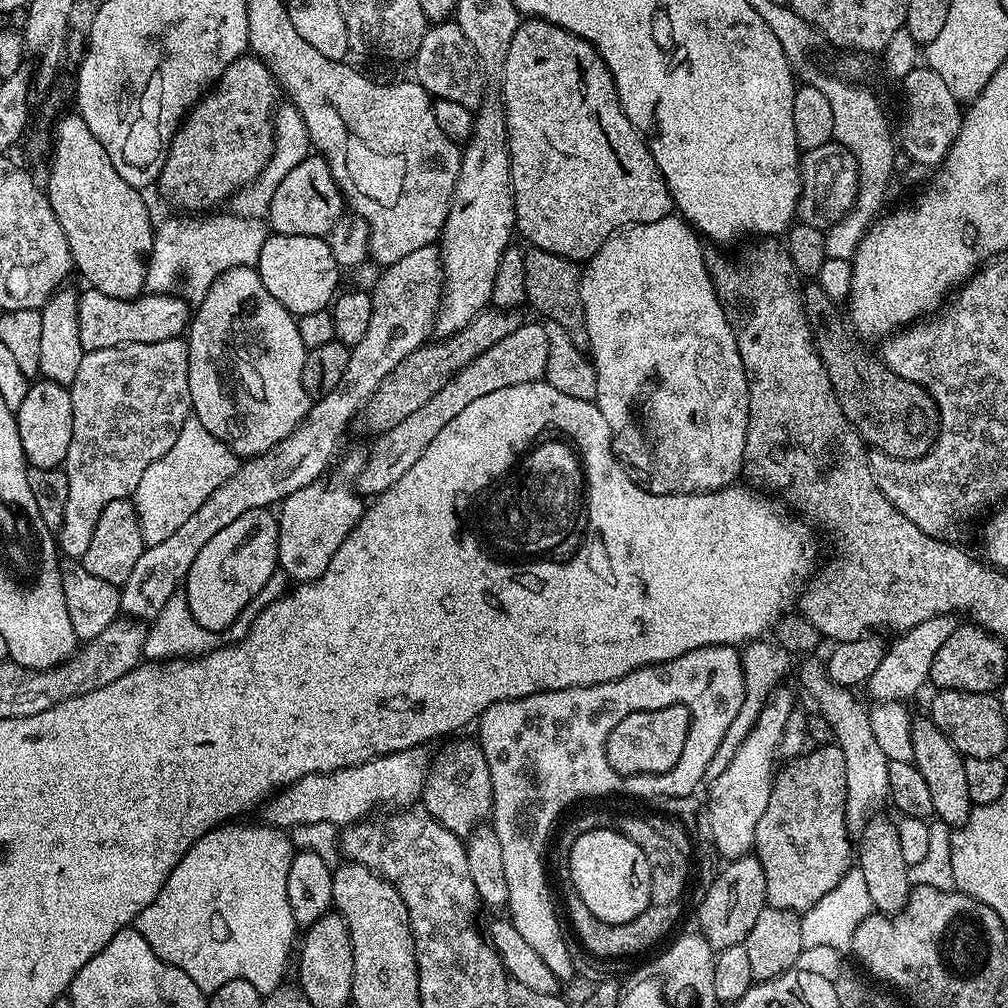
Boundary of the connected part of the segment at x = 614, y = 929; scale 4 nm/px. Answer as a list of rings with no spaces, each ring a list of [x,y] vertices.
[[[570,886],[565,887],[562,904],[564,908],[572,904],[572,912],[566,916],[567,923],[572,924],[581,946],[600,960],[620,960],[623,956],[636,956],[639,952],[654,947],[676,924],[677,909],[671,904],[652,904],[642,914],[638,914],[638,918],[630,918],[630,922],[602,922],[602,918],[594,918],[594,914],[590,914],[586,902],[582,902],[582,898],[578,898],[578,894]]]

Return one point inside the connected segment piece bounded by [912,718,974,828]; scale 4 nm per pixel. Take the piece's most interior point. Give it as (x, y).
(942, 766)

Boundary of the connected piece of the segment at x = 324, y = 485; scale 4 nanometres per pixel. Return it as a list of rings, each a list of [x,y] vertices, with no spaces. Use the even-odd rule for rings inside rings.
[[[338,477],[315,480],[302,490],[294,490],[279,505],[276,526],[276,559],[279,571],[288,575],[289,581],[317,580],[330,566],[330,558],[342,546],[342,542],[364,517],[365,501],[351,483]]]

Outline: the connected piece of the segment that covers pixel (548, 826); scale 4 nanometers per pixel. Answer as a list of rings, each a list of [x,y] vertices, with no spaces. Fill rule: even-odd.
[[[733,645],[706,646],[690,650],[670,662],[648,664],[645,668],[634,670],[614,682],[539,692],[526,698],[494,702],[478,717],[478,743],[482,754],[486,754],[486,766],[490,766],[490,823],[498,834],[498,842],[502,846],[502,862],[506,869],[506,912],[514,930],[522,934],[522,939],[537,952],[542,962],[546,962],[550,974],[554,974],[557,980],[567,982],[576,968],[575,962],[572,961],[572,952],[568,949],[568,940],[560,933],[562,916],[560,912],[556,913],[556,904],[552,901],[552,888],[548,885],[547,874],[544,873],[544,851],[547,848],[549,851],[550,848],[548,835],[551,834],[560,811],[575,800],[584,800],[587,796],[612,796],[615,792],[625,792],[626,795],[637,796],[640,800],[648,800],[651,796],[663,798],[693,795],[697,791],[695,788],[705,783],[704,775],[710,762],[713,761],[718,746],[722,746],[722,738],[726,738],[730,722],[734,722],[738,710],[744,705],[744,666],[745,664],[740,661],[740,652]],[[671,704],[686,706],[692,716],[690,734],[686,734],[684,759],[678,761],[675,768],[662,774],[623,776],[614,771],[610,762],[606,762],[606,738],[610,738],[610,730],[614,730],[614,726],[618,726],[618,722],[622,722],[626,714],[634,714],[638,710],[658,710]]]

